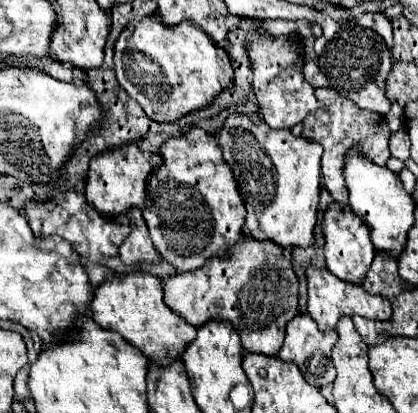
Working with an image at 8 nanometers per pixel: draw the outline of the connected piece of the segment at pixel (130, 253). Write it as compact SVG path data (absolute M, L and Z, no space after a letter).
M139 207L127 209L127 217L131 221L131 233L119 247L121 261L125 265L131 265L131 263L143 261L143 259L149 259L155 263L159 259L159 253L149 237L149 229L145 225L145 219L141 217L141 209Z

